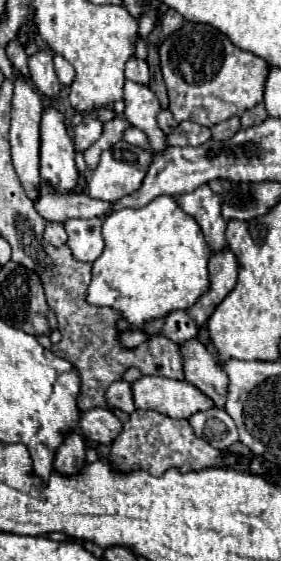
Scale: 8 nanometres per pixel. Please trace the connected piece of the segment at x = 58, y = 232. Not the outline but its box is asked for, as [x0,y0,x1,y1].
[45,221,67,247]

